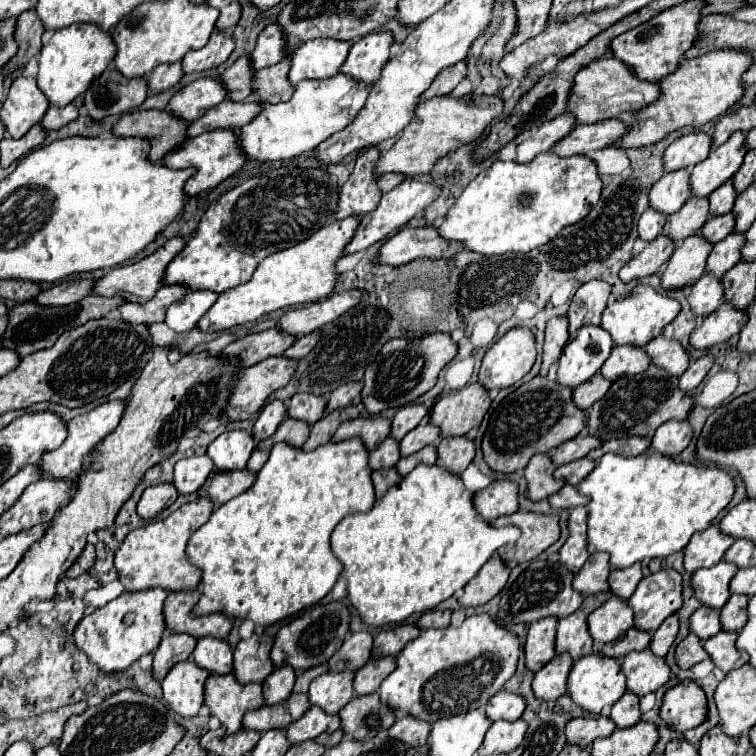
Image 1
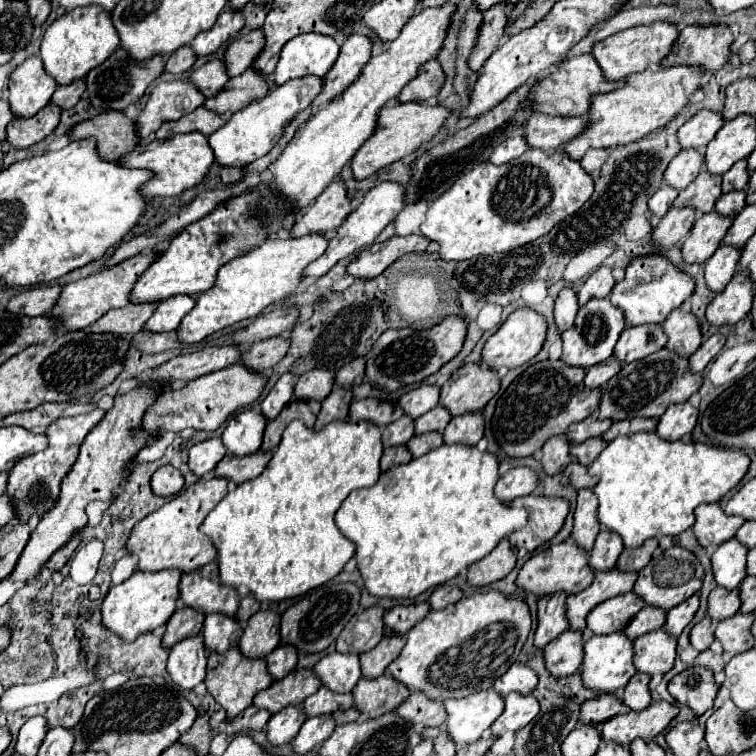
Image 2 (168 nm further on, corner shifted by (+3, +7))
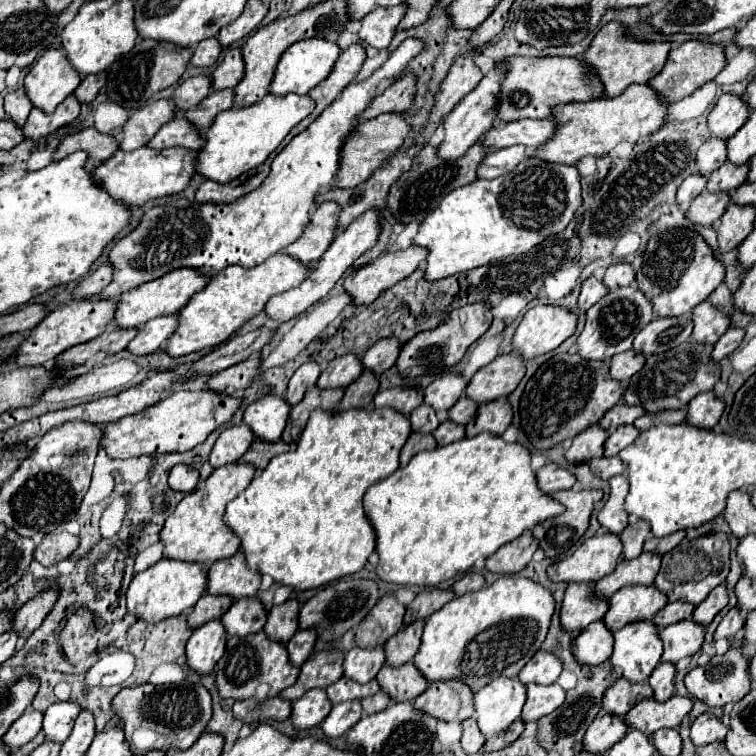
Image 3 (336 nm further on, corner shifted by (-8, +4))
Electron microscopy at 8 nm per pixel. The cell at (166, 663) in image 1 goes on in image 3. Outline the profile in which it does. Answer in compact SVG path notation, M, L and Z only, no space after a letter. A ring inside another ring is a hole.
M204 595L192 609L192 613L188 615L188 625L192 629L200 627L204 621L212 621L212 619L220 619L232 605L232 597L226 595Z

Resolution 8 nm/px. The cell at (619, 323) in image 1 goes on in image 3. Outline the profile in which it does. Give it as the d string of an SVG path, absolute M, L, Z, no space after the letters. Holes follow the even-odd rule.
M690 225L652 235L644 257L644 267L636 273L636 281L640 291L652 299L656 317L678 317L690 313L698 303L708 299L726 277L726 267L714 257L706 239Z

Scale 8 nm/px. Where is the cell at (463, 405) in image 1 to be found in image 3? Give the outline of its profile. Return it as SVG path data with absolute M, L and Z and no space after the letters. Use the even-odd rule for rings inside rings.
M518 353L500 355L470 379L466 395L470 399L476 399L478 403L508 397L518 387L524 375L526 361Z

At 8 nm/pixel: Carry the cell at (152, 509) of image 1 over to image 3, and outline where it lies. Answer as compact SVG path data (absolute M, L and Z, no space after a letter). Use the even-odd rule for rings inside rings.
M176 465L172 471L170 471L170 487L174 491L182 491L182 493L190 493L196 489L196 483L200 479L200 473L188 465Z

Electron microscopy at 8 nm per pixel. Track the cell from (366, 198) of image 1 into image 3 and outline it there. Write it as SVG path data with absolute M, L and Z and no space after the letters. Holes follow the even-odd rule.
M332 201L320 203L312 215L308 225L304 227L304 235L282 249L282 253L296 257L302 265L310 265L330 247L332 239L336 237L336 221L338 221L340 207Z

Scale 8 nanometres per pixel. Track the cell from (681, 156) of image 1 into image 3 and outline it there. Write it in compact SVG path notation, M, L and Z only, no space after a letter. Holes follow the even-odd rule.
M724 93L708 115L708 127L712 135L730 139L748 121L748 117L750 109L744 99L734 93Z

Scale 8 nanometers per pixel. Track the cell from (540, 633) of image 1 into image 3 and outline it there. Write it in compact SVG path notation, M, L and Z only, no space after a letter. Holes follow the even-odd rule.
M570 583L560 611L562 627L578 633L594 621L600 621L608 611L608 599L596 595L596 583Z

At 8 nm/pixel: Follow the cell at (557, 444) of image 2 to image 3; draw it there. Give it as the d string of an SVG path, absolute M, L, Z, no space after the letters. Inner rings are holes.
M590 425L586 431L578 433L574 437L572 447L566 451L566 459L570 465L578 465L582 461L590 461L594 457L602 457L604 455L604 443L608 439L608 431L598 427L598 425Z

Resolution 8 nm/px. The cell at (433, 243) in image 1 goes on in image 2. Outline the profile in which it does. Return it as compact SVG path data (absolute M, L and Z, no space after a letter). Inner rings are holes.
M419 234L393 236L383 244L373 244L371 248L365 248L363 252L359 252L359 256L347 266L347 272L357 278L375 278L403 254L423 252L427 250L429 244L431 240Z

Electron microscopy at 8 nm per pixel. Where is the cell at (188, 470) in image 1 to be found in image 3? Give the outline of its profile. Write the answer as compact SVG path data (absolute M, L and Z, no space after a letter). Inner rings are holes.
M246 423L228 427L220 433L212 453L210 453L210 463L214 469L226 465L226 463L234 463L238 461L244 451L250 447L250 443L254 441L254 433Z

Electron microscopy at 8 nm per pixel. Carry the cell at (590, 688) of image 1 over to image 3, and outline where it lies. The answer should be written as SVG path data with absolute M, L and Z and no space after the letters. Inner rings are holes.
M636 621L614 633L610 663L620 677L632 683L646 681L662 657L660 629L654 621Z

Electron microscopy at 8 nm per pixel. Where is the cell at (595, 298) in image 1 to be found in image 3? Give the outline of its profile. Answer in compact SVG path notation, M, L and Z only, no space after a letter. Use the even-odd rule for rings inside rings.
M612 263L612 265L606 269L604 285L606 285L610 291L614 291L614 289L618 289L618 287L632 285L634 275L636 275L636 271L632 269L630 263Z

